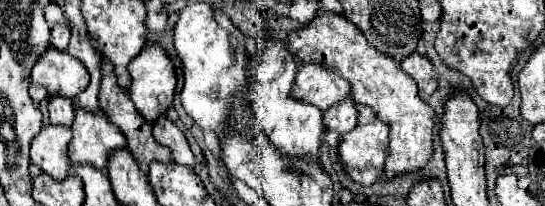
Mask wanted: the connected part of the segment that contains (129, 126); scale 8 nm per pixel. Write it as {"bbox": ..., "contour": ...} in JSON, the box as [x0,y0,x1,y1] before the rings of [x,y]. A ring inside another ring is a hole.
{"bbox":[99,58,171,170],"contour":[[[101,58],[101,74],[103,74],[103,80],[101,80],[101,88],[99,88],[99,106],[101,106],[101,110],[105,110],[107,118],[109,118],[113,124],[117,124],[119,130],[125,134],[125,138],[127,138],[127,148],[131,150],[131,154],[135,156],[135,160],[139,162],[139,166],[145,170],[151,160],[171,162],[171,152],[169,152],[169,148],[165,148],[163,144],[159,144],[159,142],[153,138],[153,132],[151,132],[149,122],[135,110],[129,92],[117,84],[117,78],[115,78],[115,74],[113,74],[113,64],[111,64],[109,58]]]}

